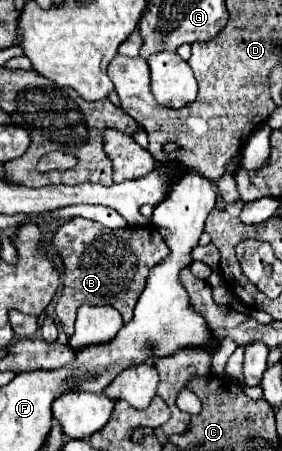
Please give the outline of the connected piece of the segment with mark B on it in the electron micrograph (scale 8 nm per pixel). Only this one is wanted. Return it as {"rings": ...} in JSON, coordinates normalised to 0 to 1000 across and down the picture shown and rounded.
{"rings":[[[298,481],[227,494],[191,521],[191,548],[234,592],[227,641],[199,667],[199,703],[234,743],[262,738],[270,685],[284,676],[397,676],[426,690],[440,716],[454,716],[532,596],[596,565],[596,548],[553,503],[447,499],[433,508],[383,508]]]}

